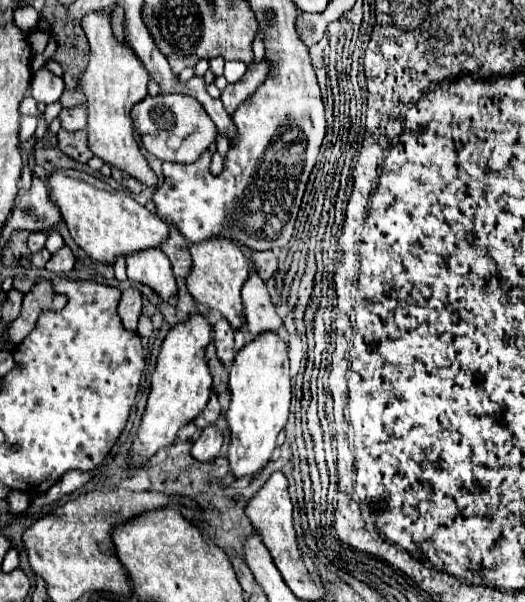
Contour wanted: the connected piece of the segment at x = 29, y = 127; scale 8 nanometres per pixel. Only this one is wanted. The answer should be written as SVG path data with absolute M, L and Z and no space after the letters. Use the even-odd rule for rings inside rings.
M24 116L24 118L20 120L20 134L18 134L20 142L26 142L28 138L32 138L34 132L36 132L36 118Z

